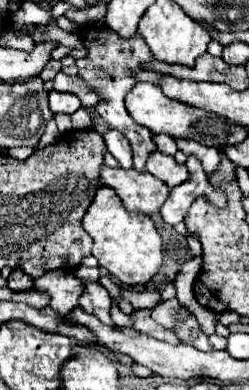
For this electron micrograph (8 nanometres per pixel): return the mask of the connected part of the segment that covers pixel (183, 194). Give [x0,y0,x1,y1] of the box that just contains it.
[160,157,226,225]

